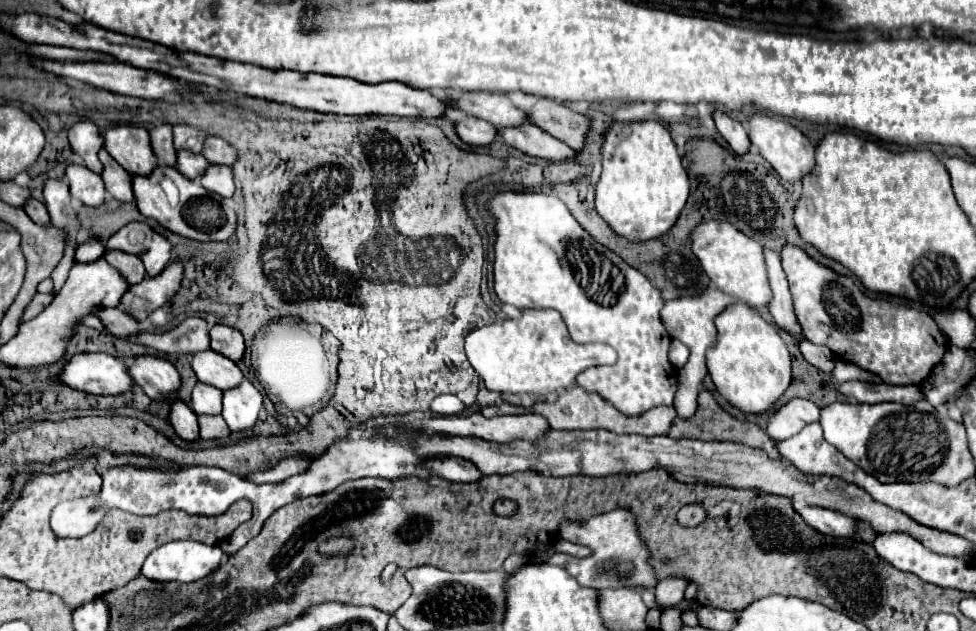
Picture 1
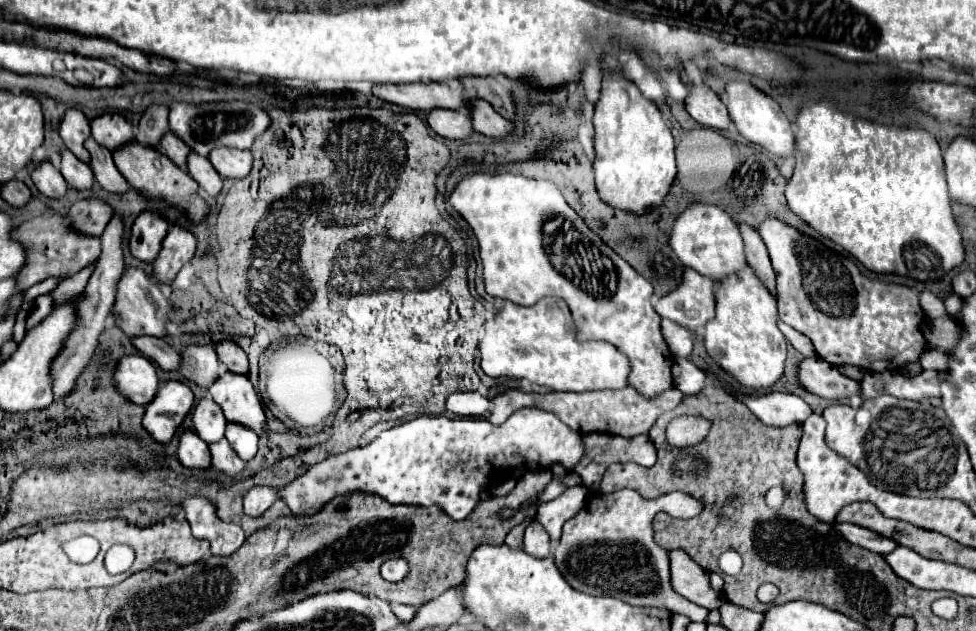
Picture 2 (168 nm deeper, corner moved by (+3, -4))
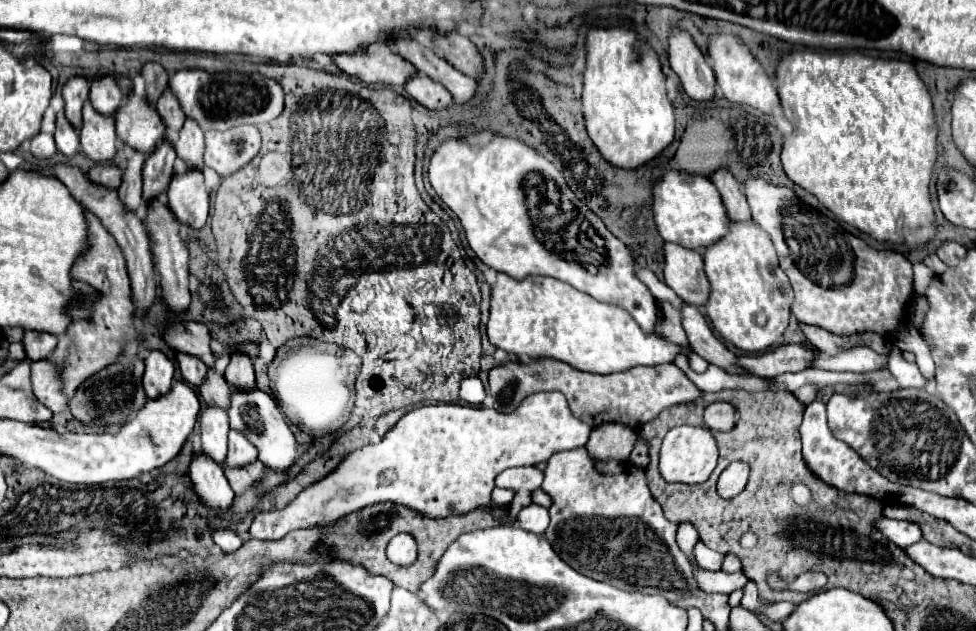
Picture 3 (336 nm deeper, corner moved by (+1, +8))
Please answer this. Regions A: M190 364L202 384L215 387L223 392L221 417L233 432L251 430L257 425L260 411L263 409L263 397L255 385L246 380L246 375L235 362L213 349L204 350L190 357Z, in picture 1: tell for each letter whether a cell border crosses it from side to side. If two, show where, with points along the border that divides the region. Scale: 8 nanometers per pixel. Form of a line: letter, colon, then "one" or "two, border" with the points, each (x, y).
A: two, border (246, 380), (236, 388), (227, 389), (223, 393)

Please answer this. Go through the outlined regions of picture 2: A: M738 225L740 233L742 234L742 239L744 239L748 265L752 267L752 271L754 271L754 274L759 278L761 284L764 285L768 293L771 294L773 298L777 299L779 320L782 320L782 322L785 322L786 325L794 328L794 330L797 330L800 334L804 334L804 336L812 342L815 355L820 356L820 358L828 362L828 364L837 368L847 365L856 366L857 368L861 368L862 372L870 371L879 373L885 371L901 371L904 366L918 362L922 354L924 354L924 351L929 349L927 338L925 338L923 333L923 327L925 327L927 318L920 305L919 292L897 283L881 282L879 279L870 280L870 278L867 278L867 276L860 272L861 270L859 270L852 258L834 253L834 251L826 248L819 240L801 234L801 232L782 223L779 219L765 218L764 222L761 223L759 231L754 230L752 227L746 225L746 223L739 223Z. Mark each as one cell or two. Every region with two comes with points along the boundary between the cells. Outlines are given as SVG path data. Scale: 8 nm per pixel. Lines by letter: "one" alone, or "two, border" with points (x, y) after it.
A: two, border (759, 231), (758, 233), (767, 249), (775, 275), (777, 298)

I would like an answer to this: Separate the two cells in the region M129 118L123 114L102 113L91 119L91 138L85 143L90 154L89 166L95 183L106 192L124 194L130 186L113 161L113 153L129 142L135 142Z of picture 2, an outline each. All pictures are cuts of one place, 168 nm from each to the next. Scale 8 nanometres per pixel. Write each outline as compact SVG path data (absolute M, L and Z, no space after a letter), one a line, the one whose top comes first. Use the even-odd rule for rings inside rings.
M102 113L91 119L91 138L110 153L115 153L118 148L135 142L132 125L123 114Z
M88 138L85 147L91 157L89 166L94 173L95 183L112 194L128 192L130 186L116 168L113 153L110 153L104 146L97 144L92 138Z

